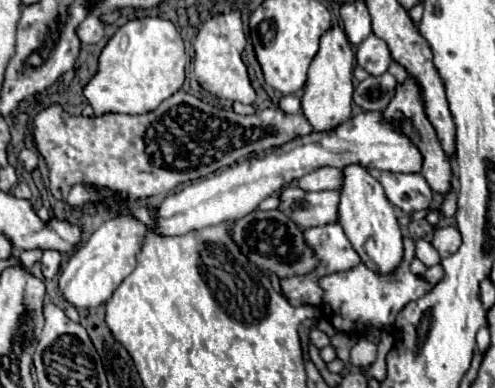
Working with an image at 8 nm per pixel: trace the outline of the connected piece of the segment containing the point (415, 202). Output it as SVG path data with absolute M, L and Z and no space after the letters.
M370 172L386 192L386 198L404 210L406 214L426 210L432 204L432 190L422 180L422 174L394 174L394 172Z

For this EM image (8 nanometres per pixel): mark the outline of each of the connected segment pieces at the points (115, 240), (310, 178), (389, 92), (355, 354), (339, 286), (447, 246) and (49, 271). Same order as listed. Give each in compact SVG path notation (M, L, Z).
M116 216L106 220L82 246L74 250L60 274L58 290L66 302L84 310L102 306L112 296L114 288L118 288L118 284L134 270L136 252L140 250L144 232L144 224L130 216Z
M316 168L298 180L298 186L306 192L322 192L322 190L338 190L342 186L342 170L340 168Z
M390 72L382 76L368 76L354 90L354 102L362 110L384 110L390 104L396 88L396 78Z
M360 338L350 350L350 364L354 368L368 368L376 360L376 344Z
M406 240L404 244L404 258L400 262L400 266L390 272L390 274L380 274L374 272L370 268L366 268L362 262L346 272L334 272L334 274L326 274L322 278L318 278L320 288L324 290L324 298L322 298L322 314L324 318L338 330L338 332L346 332L346 334L364 334L366 326L372 324L376 328L384 328L384 326L392 326L396 314L412 300L418 300L420 296L424 296L426 292L430 292L432 284L424 282L418 276L412 276L408 266L414 258L414 242Z
M448 226L448 228L436 228L434 230L434 248L440 252L442 258L446 258L448 254L454 254L460 244L462 244L462 236L458 232L456 226Z
M44 250L44 256L42 256L42 274L46 280L52 280L58 270L60 270L60 262L62 262L62 256L54 250Z

